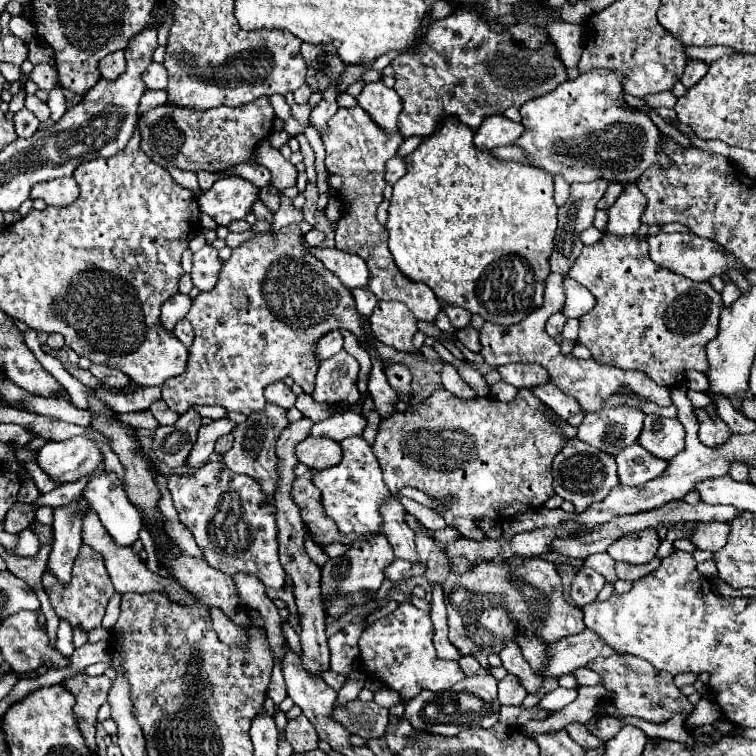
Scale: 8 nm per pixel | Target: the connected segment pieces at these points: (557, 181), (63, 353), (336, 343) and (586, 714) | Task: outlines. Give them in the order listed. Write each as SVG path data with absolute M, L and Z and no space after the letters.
M558 173L558 175L554 175L554 185L556 185L556 205L560 207L560 205L564 205L566 203L566 195L568 195L568 191L570 191L570 185L566 183L566 179Z
M42 345L42 351L50 357L56 357L60 363L72 363L72 365L78 365L78 359L80 355L74 353L74 349L70 349L68 345L62 347L62 349L50 349L48 345Z
M334 331L334 333L326 333L326 335L320 337L314 353L316 353L318 361L322 361L326 357L336 355L338 351L342 351L342 335L338 331Z
M596 685L596 687L578 687L578 696L570 705L566 705L564 709L552 713L542 723L530 721L524 727L524 733L528 737L532 737L532 733L540 733L540 731L548 731L548 729L550 731L564 729L572 721L580 721L580 723L585 724L596 713L594 707L602 701L602 697L606 697L606 693L602 693L602 685Z

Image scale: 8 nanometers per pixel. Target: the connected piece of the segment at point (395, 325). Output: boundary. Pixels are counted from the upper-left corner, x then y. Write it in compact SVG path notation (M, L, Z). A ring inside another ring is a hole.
M378 301L370 317L370 327L384 345L398 351L416 351L412 337L418 331L418 321L406 305L398 301Z

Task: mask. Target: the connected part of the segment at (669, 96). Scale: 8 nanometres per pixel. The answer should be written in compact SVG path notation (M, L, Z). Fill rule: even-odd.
M664 91L664 93L654 93L654 95L646 95L644 99L650 107L674 107L676 105L676 97L672 91Z

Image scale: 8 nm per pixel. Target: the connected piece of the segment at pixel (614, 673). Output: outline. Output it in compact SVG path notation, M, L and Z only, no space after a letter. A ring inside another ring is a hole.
M610 655L606 659L596 659L594 663L590 663L590 669L602 675L604 687L612 693L610 703L618 707L616 717L634 715L652 723L664 723L678 711L690 713L694 709L694 705L686 699L686 695L674 685L672 673L656 671L648 661L642 661L640 657Z

